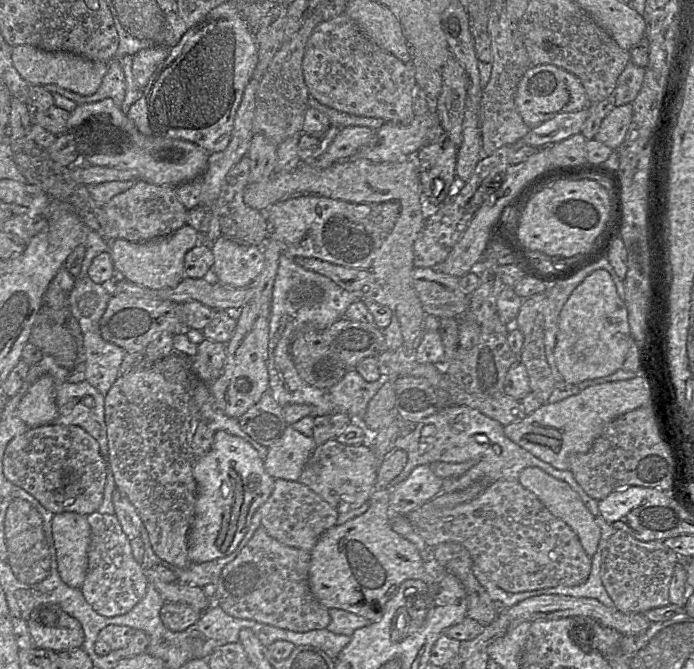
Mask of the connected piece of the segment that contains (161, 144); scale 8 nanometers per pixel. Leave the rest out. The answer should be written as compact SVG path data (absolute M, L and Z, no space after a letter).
M111 98L78 104L70 112L67 129L76 142L79 164L136 171L139 179L152 184L178 186L199 177L207 167L206 150L186 140L142 134Z

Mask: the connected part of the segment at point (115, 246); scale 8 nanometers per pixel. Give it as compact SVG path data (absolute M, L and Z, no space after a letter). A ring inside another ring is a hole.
M185 224L175 232L144 242L125 239L111 241L108 252L111 255L116 277L122 277L150 289L175 287L184 277L185 254L198 244L198 231Z

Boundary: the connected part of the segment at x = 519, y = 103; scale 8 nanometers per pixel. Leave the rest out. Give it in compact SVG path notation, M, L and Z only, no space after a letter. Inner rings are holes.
M553 64L531 66L517 85L515 106L525 124L535 128L561 113L589 109L590 101L580 80Z

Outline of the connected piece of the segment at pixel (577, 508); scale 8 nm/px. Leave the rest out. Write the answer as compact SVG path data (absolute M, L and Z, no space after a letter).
M537 467L524 468L518 478L519 483L532 492L555 517L564 521L577 534L589 557L592 557L601 537L600 527L595 517L582 502L580 496L566 482L558 480Z

